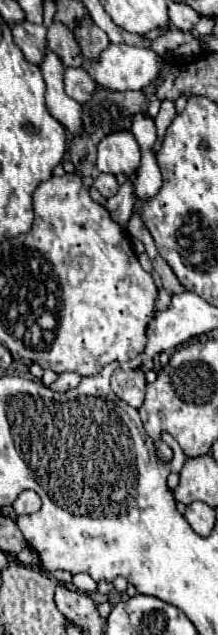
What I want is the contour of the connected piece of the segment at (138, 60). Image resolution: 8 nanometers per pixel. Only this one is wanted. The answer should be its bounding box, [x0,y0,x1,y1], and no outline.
[90,44,160,90]

